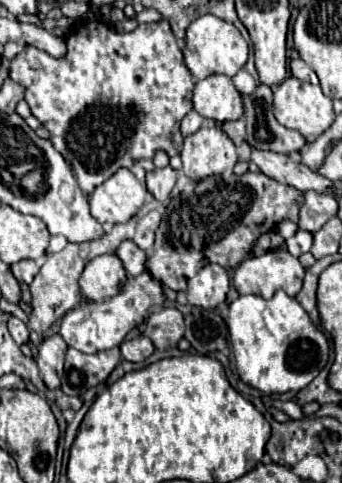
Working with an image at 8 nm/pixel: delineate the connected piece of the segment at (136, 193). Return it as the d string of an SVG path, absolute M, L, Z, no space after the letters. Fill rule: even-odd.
M118 169L108 181L98 185L88 195L90 213L100 223L126 223L136 215L146 197L146 185L140 183L128 169Z

